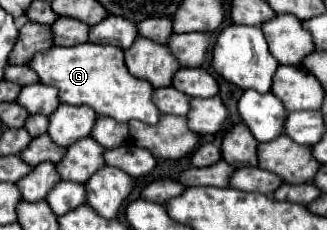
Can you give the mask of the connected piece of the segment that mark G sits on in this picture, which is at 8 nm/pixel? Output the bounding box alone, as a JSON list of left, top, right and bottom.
[30,43,160,125]

